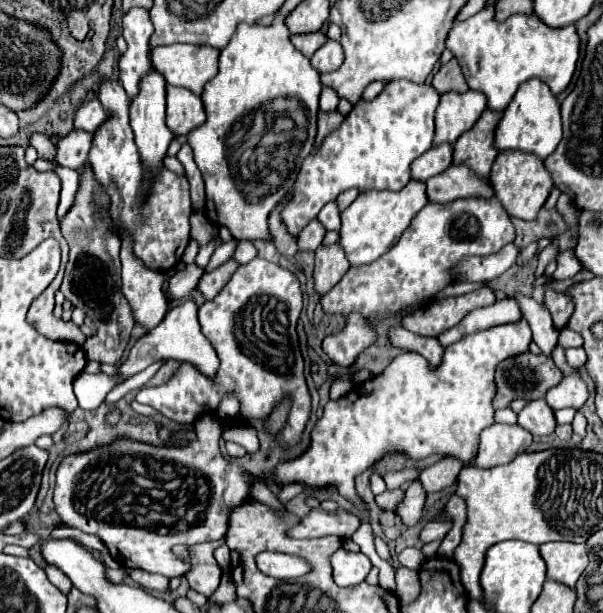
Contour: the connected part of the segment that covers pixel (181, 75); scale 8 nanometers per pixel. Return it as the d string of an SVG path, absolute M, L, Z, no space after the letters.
M160 45L150 53L154 69L168 85L178 85L200 95L204 85L218 73L218 49L204 45Z

